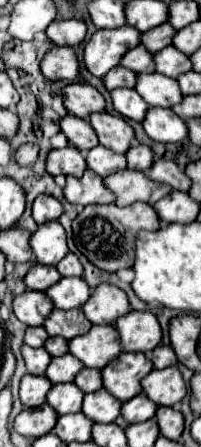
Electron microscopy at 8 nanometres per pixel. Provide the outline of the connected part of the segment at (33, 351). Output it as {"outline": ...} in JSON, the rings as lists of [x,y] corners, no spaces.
{"outline":[[[23,346],[21,354],[25,358],[27,364],[27,372],[29,374],[45,374],[45,368],[51,362],[51,354],[45,348],[31,348],[31,346]]]}

